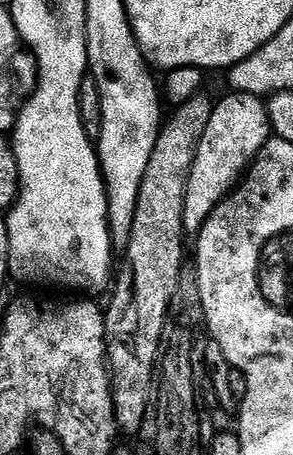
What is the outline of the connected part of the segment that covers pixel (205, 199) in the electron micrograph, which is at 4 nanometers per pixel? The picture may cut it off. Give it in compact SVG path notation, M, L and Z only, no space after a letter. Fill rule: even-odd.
M227 93L227 98L215 105L212 120L204 128L196 160L188 176L188 192L184 196L184 228L187 235L197 235L212 212L239 185L254 157L272 136L266 102L256 94Z

